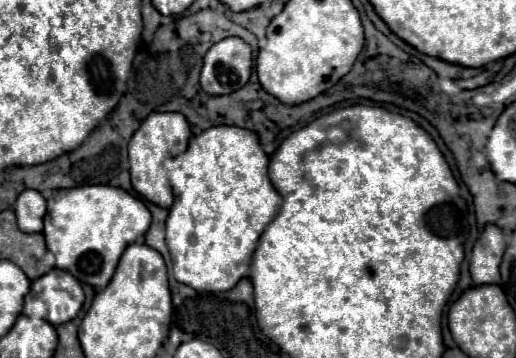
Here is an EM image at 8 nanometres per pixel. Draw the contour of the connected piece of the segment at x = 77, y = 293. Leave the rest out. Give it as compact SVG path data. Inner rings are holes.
M53 268L41 278L31 282L31 290L25 298L23 314L43 316L53 326L73 320L83 306L83 288L67 272Z

